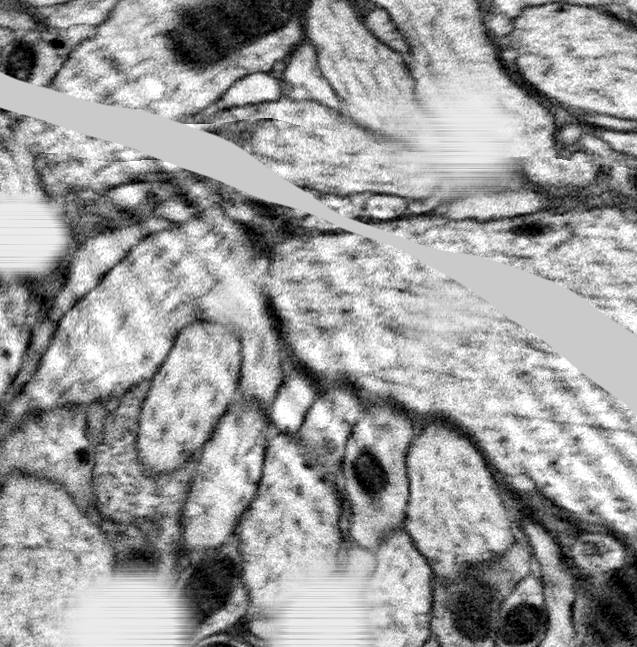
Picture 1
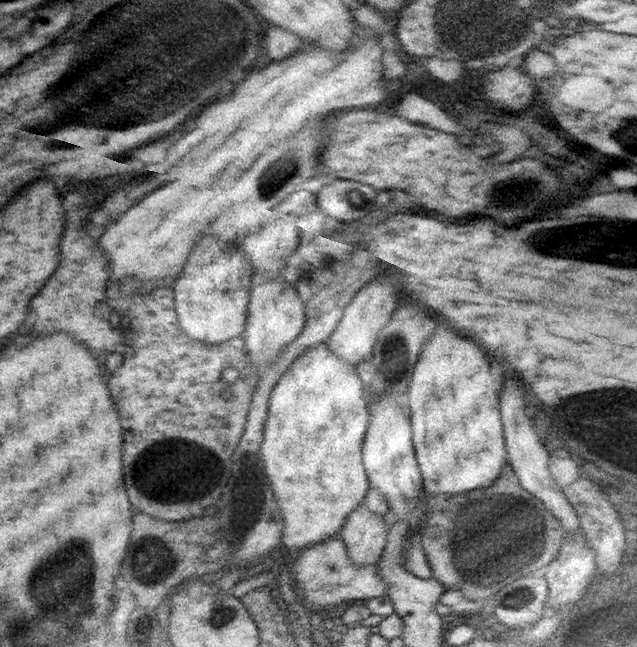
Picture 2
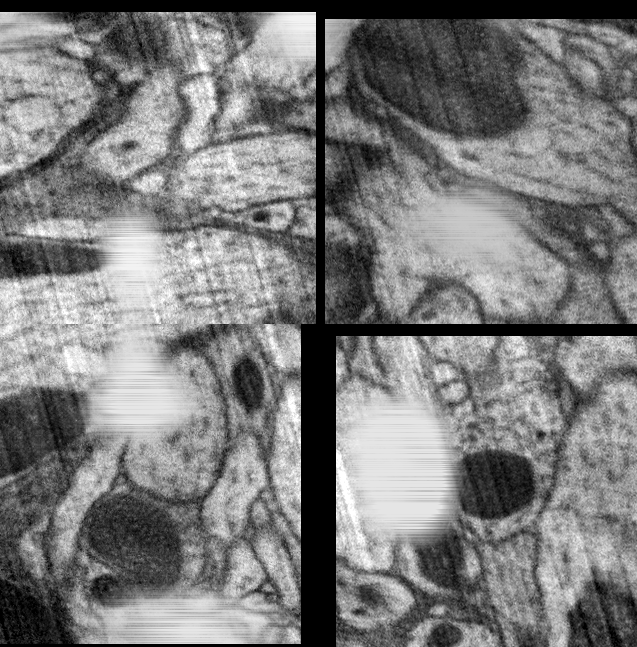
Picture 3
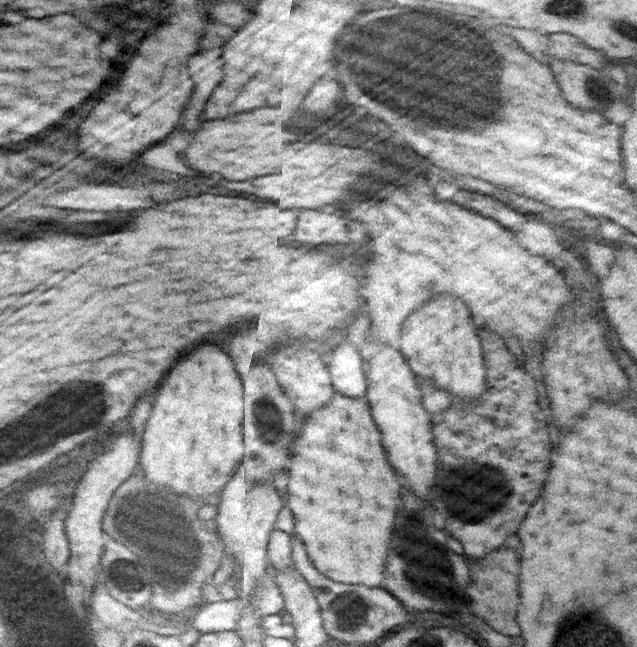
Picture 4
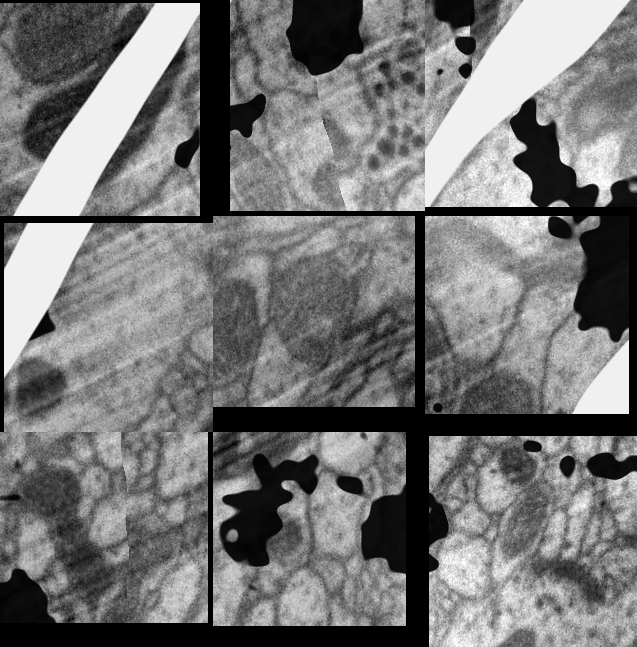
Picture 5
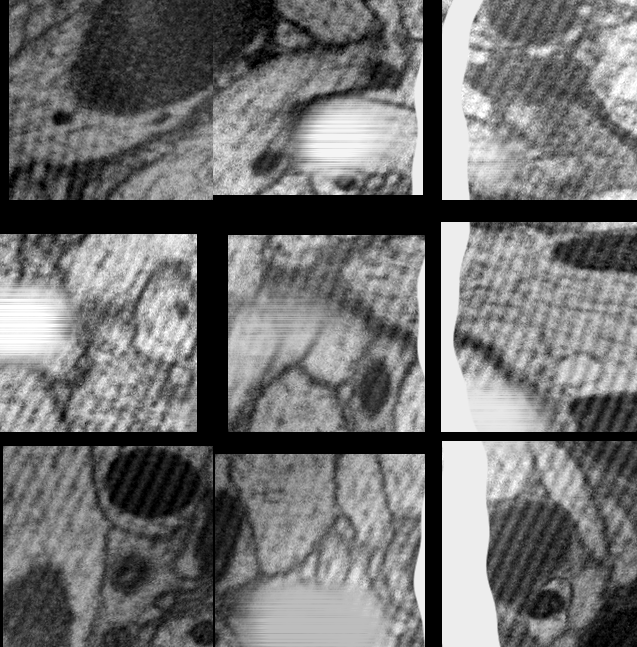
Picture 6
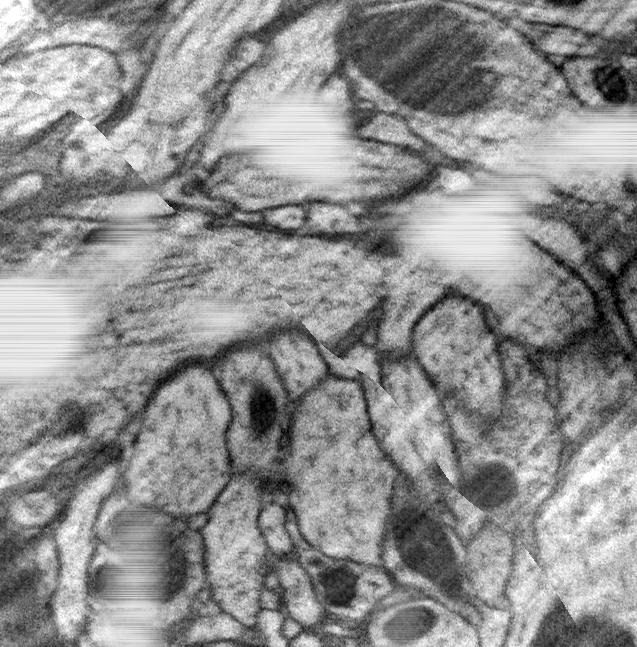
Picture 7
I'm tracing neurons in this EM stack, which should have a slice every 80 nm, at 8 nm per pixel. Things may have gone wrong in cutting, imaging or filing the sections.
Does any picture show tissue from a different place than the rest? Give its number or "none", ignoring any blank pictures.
5

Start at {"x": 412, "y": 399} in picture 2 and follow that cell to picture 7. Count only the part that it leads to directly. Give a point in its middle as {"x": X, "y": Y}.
{"x": 180, "y": 464}

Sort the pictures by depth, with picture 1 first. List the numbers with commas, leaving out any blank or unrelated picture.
1, 7, 4, 3, 6, 2

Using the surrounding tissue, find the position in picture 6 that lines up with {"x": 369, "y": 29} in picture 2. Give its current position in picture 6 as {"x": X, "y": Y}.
{"x": 374, "y": 12}

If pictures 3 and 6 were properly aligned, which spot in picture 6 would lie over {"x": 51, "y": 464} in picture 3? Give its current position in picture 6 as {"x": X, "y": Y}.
{"x": 610, "y": 478}

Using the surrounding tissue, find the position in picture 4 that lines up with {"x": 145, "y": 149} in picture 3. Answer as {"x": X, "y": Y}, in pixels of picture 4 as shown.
{"x": 149, "y": 118}

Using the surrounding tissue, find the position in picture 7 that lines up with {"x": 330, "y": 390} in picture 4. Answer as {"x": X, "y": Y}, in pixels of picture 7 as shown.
{"x": 320, "y": 360}

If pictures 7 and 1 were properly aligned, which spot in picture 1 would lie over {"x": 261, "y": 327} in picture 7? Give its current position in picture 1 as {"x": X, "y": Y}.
{"x": 373, "y": 367}

